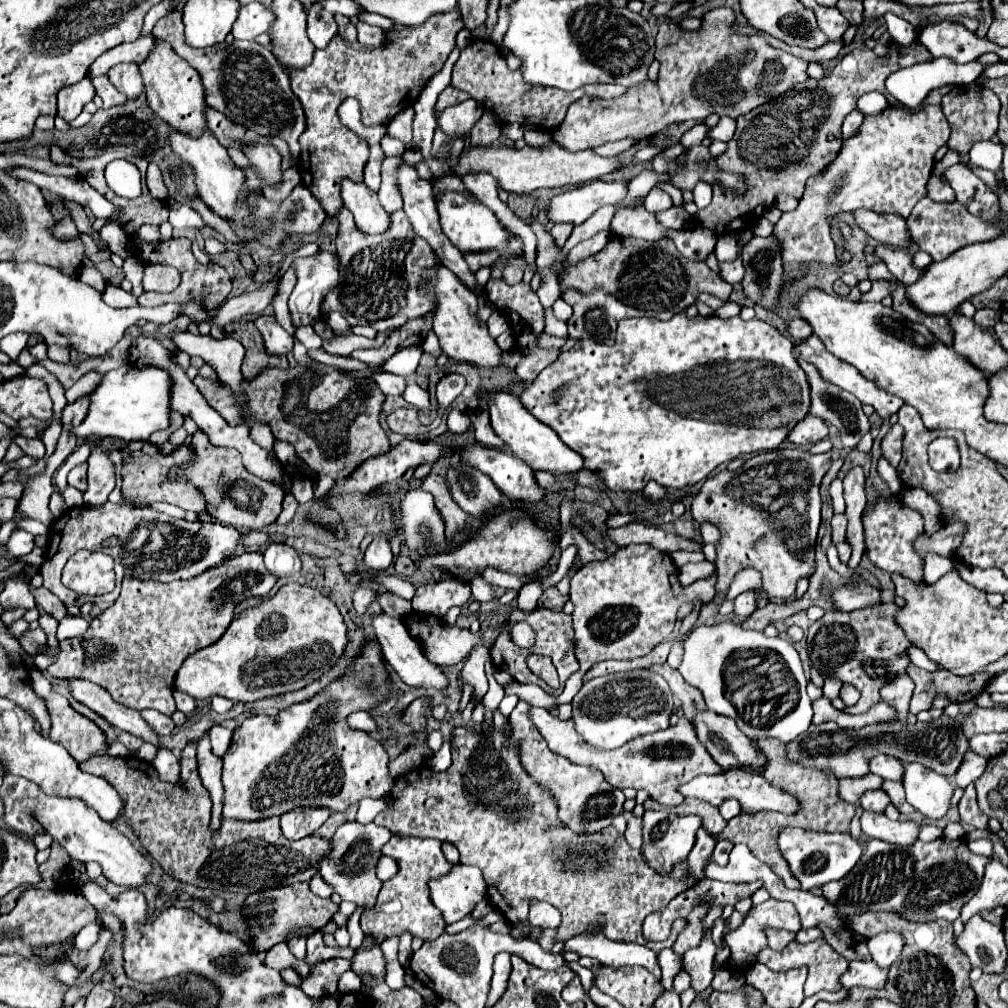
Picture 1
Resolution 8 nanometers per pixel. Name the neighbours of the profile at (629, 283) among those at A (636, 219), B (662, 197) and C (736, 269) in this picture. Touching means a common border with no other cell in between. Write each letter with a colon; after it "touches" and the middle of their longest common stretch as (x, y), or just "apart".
A: touches (639, 238)
B: apart
C: touches (725, 280)

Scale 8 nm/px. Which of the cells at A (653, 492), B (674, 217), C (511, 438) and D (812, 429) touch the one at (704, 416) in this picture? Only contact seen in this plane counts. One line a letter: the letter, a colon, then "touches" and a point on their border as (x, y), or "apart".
A: touches (656, 482)
B: apart
C: touches (552, 429)
D: touches (796, 424)

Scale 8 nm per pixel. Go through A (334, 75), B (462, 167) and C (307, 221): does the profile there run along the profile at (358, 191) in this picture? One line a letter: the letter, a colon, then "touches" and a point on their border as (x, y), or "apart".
A: touches (339, 187)
B: apart
C: apart

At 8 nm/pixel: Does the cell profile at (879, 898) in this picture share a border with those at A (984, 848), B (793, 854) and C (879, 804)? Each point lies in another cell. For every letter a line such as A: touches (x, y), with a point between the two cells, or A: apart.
A: touches (977, 853)
B: touches (849, 871)
C: apart

